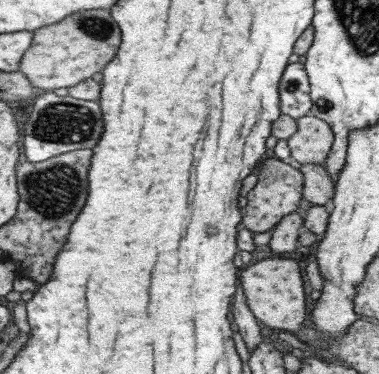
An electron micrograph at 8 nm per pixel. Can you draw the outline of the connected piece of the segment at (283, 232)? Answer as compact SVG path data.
M291 212L274 230L270 248L281 255L295 255L293 252L299 246L299 236L304 227L304 213Z

